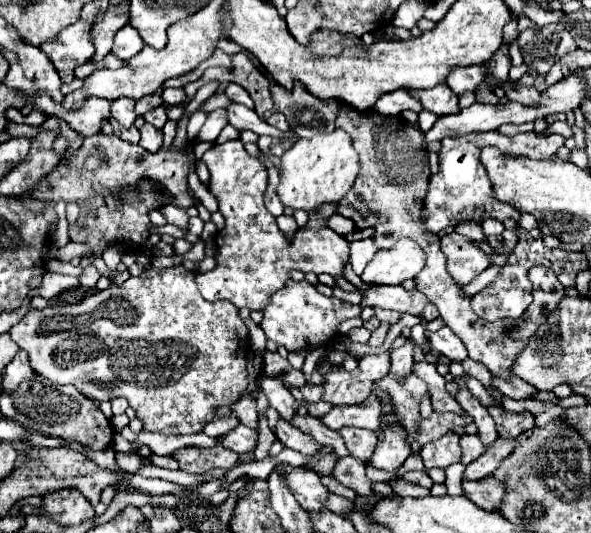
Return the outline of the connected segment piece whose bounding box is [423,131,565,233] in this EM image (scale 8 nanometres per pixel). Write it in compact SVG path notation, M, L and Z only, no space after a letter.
M475 131L467 133L455 139L443 139L441 141L441 151L439 151L439 173L431 175L429 183L429 193L425 199L423 207L423 221L427 223L427 229L431 233L439 233L445 227L457 227L463 221L475 221L483 223L483 219L519 219L519 211L515 207L509 207L509 203L499 203L493 197L491 191L491 181L487 179L487 171L483 163L479 161L479 153L483 147L493 145L499 147L501 151L507 151L507 155L527 155L531 159L549 159L557 155L557 149L565 143L565 137L561 135L549 135L549 137L539 137L537 133L517 133L513 137L501 135L499 131Z

